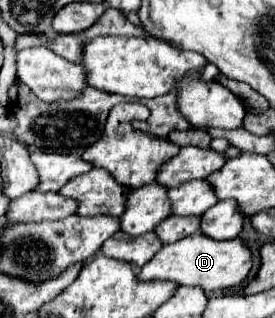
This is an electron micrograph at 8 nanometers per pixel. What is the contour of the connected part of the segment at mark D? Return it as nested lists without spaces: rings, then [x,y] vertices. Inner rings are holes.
[[[204,233],[188,235],[176,243],[164,245],[138,273],[140,281],[152,281],[152,279],[170,279],[178,285],[192,285],[202,287],[204,291],[214,289],[226,289],[240,285],[250,269],[252,269],[252,253],[242,237],[230,239],[230,241],[214,241],[212,237],[206,237]]]

